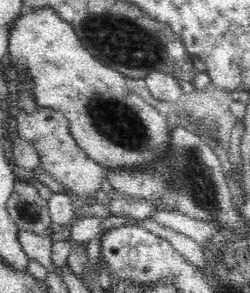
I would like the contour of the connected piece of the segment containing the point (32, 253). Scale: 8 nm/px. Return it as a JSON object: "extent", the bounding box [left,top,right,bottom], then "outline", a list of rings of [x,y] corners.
{"extent":[17,230,61,277],"outline":[[[19,230],[17,237],[29,260],[39,262],[47,271],[55,271],[55,274],[61,277],[61,269],[55,267],[53,257],[51,257],[51,250],[53,249],[52,235],[49,236],[44,233],[41,235],[40,233]]]}

